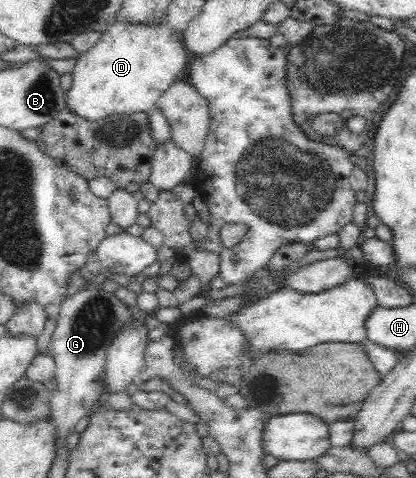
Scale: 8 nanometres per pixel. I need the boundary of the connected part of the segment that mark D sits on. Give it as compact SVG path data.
M165 20L158 25L129 25L111 21L103 27L98 43L82 52L76 59L72 70L72 83L65 92L66 111L92 123L102 122L110 115L147 113L157 107L158 99L176 79L183 77L184 67L188 65L186 51L182 38L170 29Z

